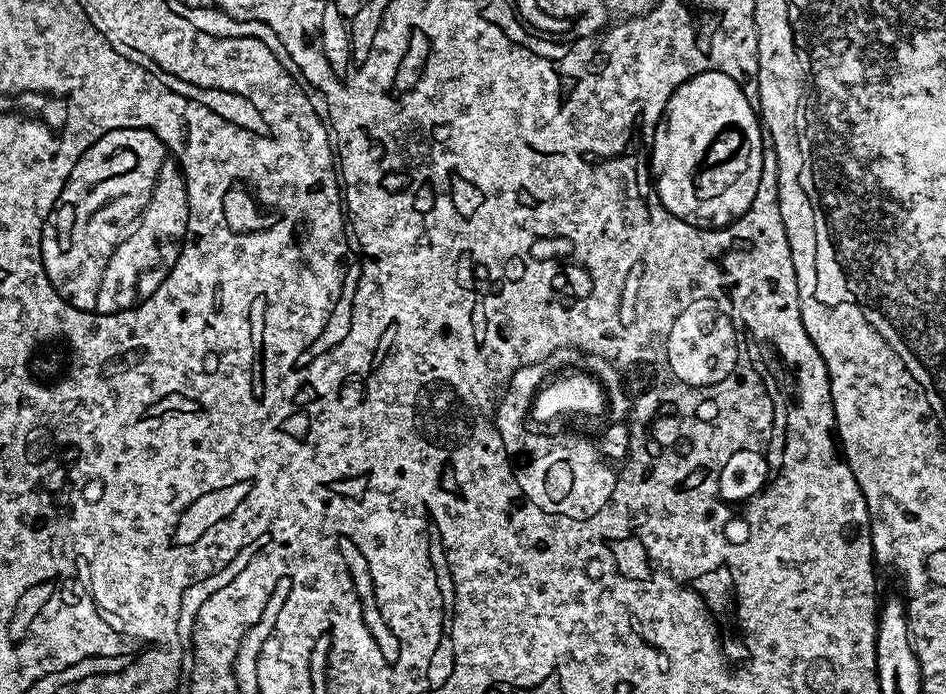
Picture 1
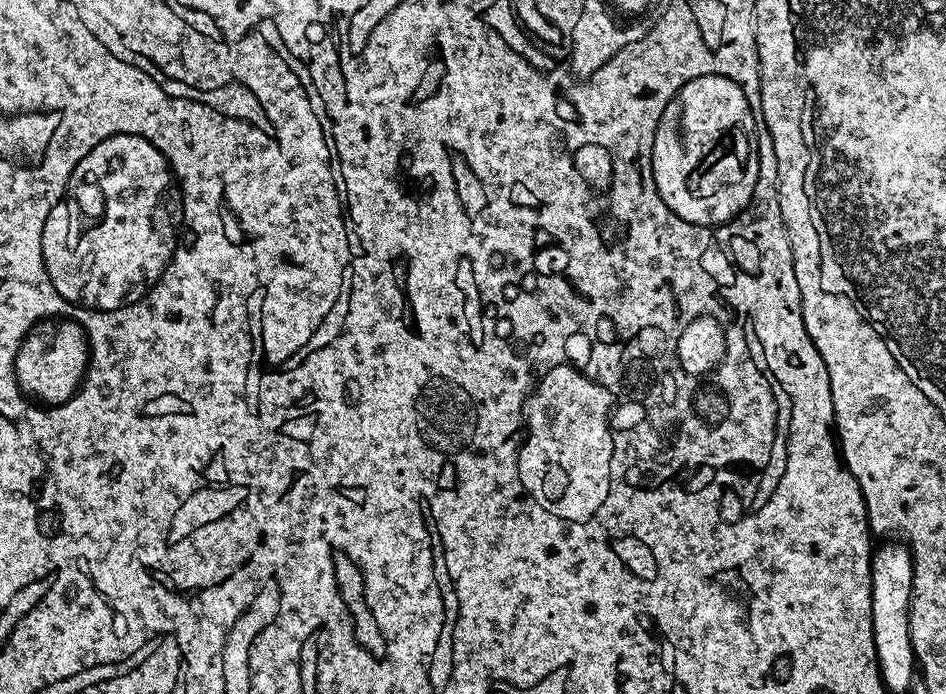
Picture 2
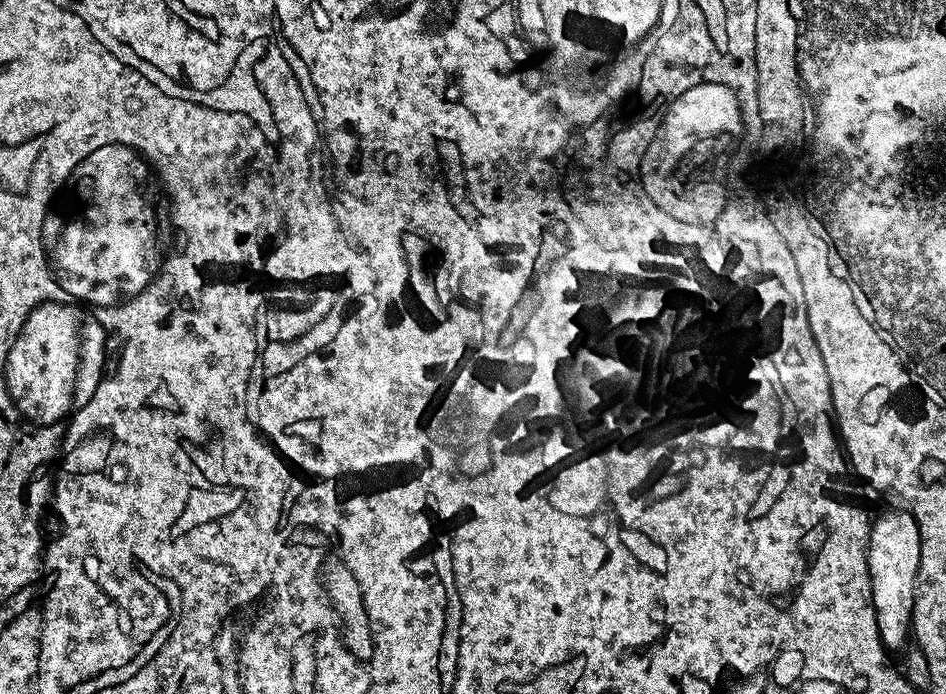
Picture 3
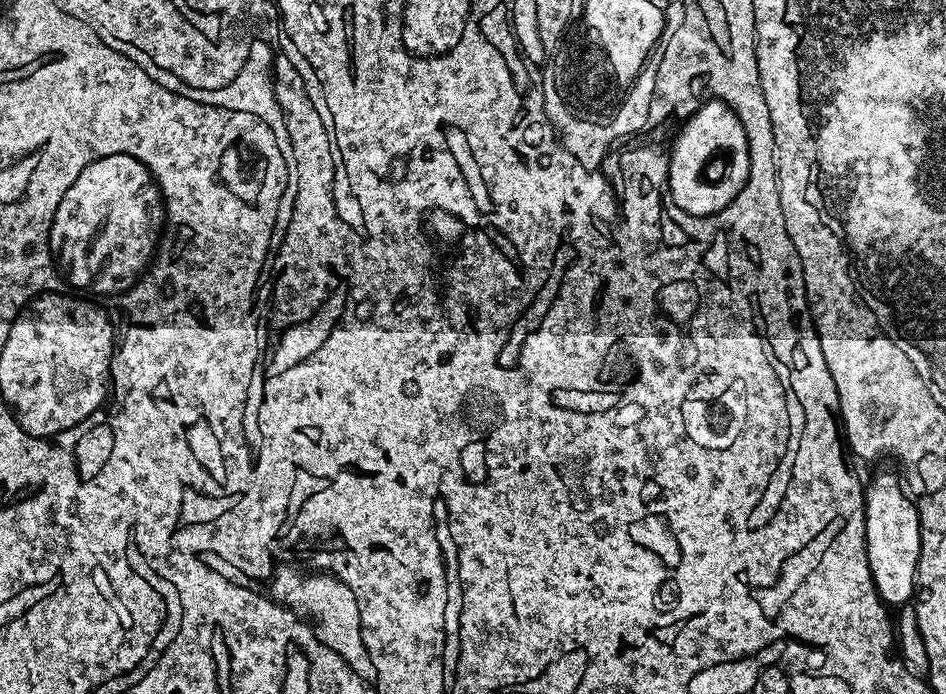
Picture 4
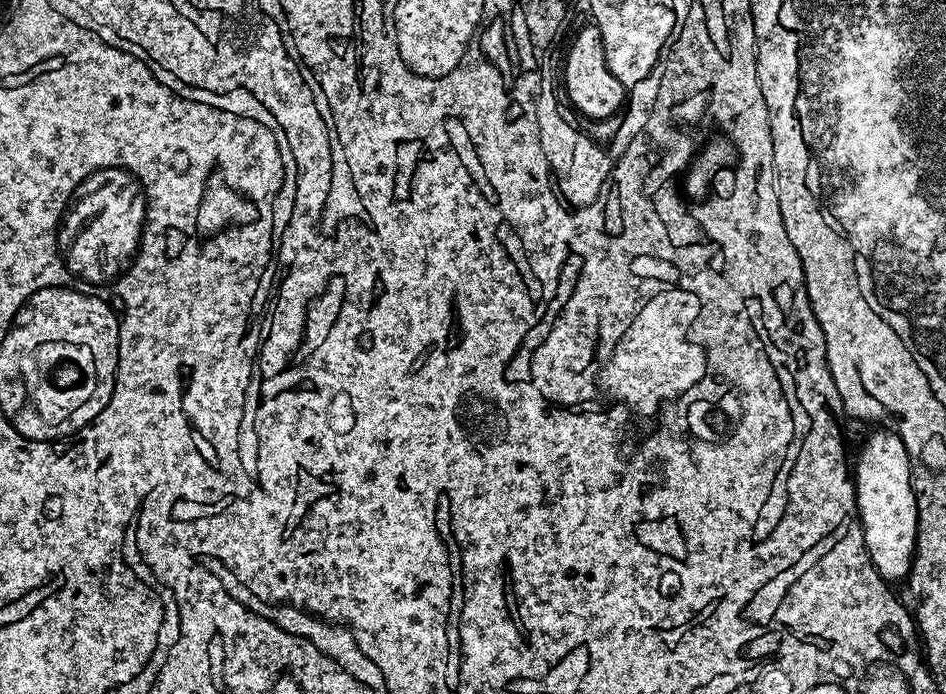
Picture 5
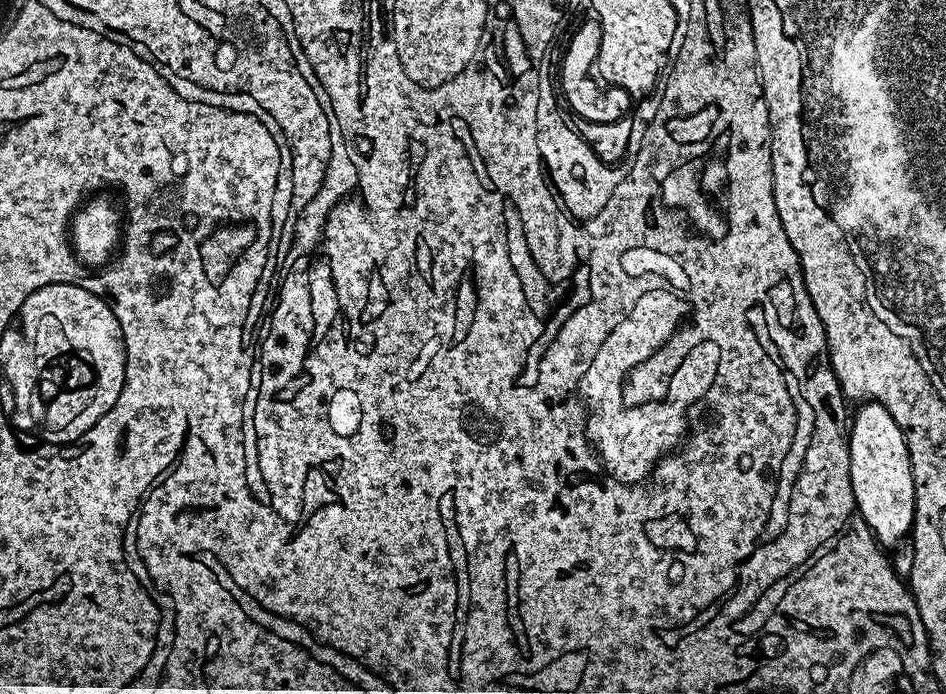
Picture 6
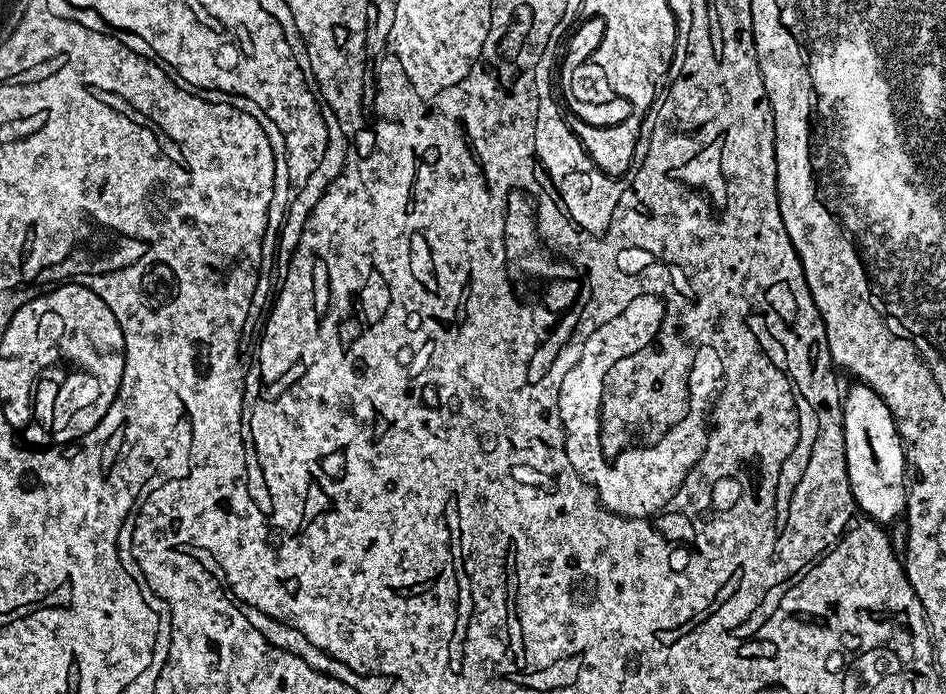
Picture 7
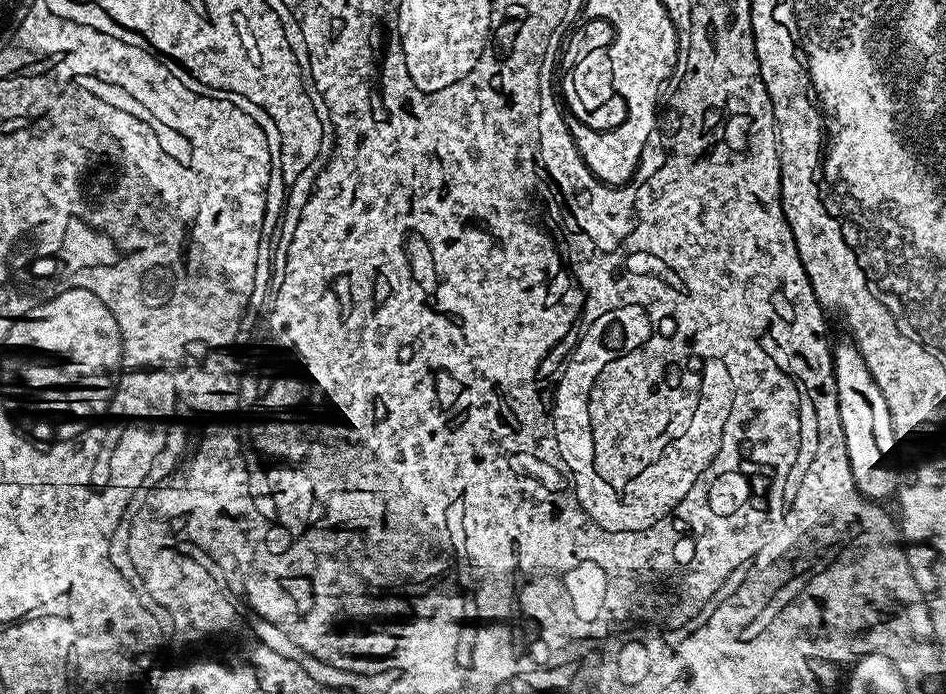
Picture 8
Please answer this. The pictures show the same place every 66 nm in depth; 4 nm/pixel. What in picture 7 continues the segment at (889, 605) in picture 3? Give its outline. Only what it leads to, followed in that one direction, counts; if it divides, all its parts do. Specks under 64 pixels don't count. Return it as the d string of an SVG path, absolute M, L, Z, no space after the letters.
M859 382L853 383L853 388L847 389L846 395L843 397L842 403L844 405L844 449L846 450L846 466L848 467L848 481L852 487L852 493L856 499L856 504L861 512L864 512L871 520L876 521L881 526L888 526L891 520L896 520L905 515L908 506L908 485L906 483L906 461L904 458L904 444L900 441L900 432L896 429L894 418L890 414L890 410L886 406L886 402L870 387L868 384L861 384Z

